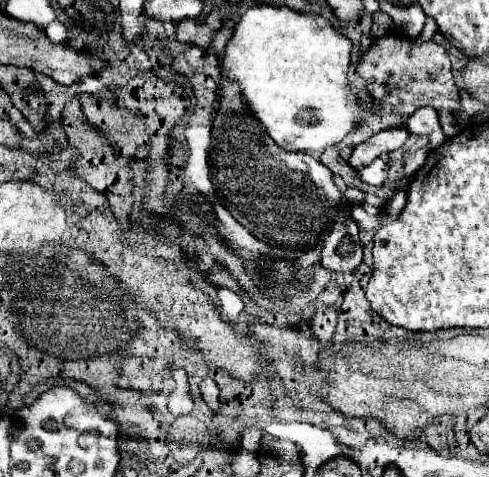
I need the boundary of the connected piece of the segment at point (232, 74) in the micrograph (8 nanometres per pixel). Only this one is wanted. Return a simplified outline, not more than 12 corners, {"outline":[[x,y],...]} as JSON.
{"outline":[[250,4],[222,66],[280,148],[358,128],[352,40]]}

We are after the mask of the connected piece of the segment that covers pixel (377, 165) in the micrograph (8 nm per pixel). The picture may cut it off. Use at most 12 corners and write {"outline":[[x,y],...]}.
{"outline":[[376,158],[358,170],[358,178],[372,186],[382,186],[390,164]]}

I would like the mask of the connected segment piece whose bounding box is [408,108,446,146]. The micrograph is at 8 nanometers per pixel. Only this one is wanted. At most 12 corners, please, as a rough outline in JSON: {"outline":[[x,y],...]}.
{"outline":[[420,108],[410,116],[412,134],[436,136],[436,146],[446,136],[434,108]]}

